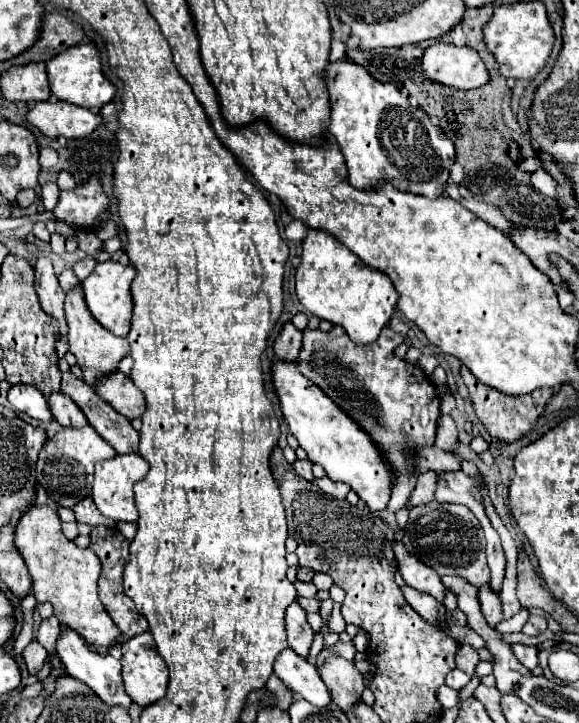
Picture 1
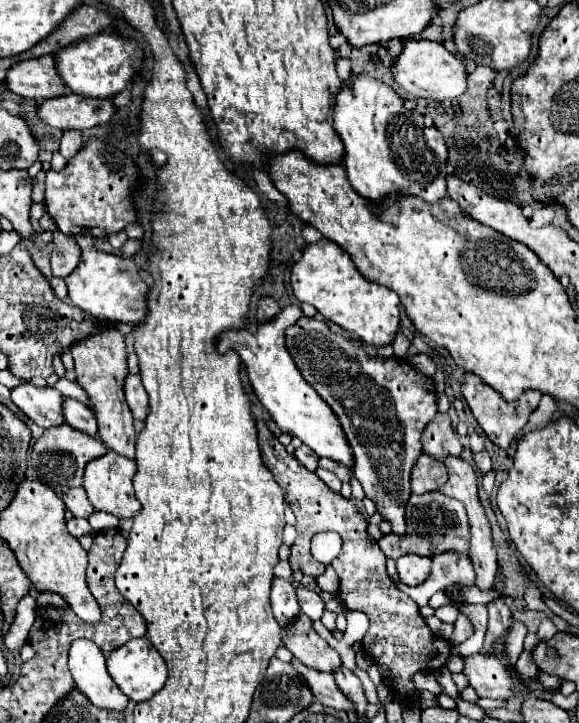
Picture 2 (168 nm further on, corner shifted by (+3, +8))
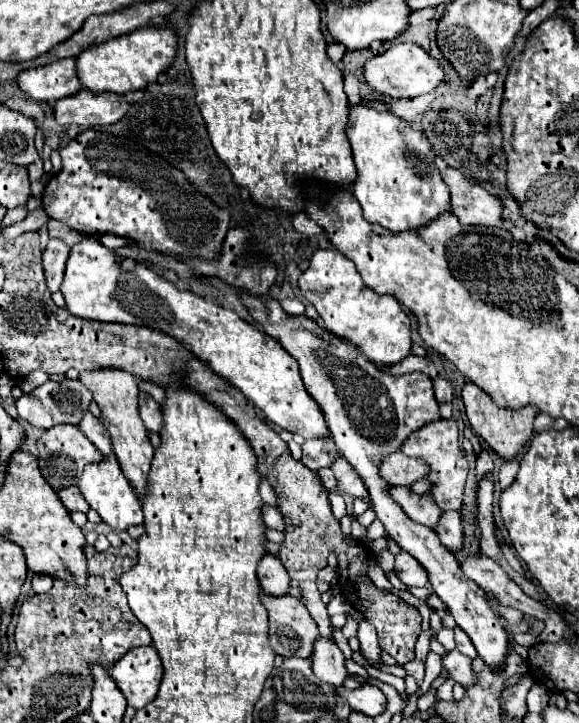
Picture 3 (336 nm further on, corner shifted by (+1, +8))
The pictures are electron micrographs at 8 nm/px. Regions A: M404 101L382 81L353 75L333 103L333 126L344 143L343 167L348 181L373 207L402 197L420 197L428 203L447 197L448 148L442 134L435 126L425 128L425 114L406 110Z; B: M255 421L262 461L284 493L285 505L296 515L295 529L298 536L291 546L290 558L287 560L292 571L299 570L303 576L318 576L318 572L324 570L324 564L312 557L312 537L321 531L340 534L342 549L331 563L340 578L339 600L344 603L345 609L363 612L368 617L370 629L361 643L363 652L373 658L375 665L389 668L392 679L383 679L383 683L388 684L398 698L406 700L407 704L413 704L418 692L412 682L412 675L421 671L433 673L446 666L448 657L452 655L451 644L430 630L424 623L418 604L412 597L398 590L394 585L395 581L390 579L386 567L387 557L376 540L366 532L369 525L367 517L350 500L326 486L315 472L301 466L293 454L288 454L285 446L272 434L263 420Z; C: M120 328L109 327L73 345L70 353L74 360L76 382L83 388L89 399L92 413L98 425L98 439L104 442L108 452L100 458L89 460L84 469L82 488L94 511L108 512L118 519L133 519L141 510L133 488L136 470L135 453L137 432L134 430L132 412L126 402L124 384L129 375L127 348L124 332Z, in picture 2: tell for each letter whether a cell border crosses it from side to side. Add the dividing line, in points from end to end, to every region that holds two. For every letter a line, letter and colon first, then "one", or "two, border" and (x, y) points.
A: one
B: one
C: two, border (108, 449), (121, 454), (134, 459)

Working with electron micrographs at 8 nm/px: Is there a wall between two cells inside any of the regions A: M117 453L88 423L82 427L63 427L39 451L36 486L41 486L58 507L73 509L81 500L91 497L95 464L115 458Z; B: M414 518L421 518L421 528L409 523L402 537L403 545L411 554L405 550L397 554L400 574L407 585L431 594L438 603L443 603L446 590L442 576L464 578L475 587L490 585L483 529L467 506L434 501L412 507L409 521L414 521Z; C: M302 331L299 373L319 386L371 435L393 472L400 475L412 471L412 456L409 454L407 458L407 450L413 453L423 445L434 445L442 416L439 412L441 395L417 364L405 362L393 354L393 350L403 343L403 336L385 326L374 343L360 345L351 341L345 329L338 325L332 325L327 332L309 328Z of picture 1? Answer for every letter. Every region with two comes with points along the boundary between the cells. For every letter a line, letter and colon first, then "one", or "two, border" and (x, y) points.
A: one
B: two, border (411, 554), (432, 568), (440, 577)
C: one

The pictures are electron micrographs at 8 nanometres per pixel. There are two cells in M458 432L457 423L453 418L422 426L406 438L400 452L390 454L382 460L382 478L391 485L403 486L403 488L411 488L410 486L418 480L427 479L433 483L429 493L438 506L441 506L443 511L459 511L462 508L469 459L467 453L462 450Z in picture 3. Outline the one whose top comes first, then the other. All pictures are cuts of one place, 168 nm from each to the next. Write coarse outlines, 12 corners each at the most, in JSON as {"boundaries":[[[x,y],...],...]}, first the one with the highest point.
{"boundaries":[[[430,422],[401,450],[429,466],[443,511],[462,508],[469,459],[457,423]],[[400,451],[382,460],[391,485],[411,488],[429,466]]]}

